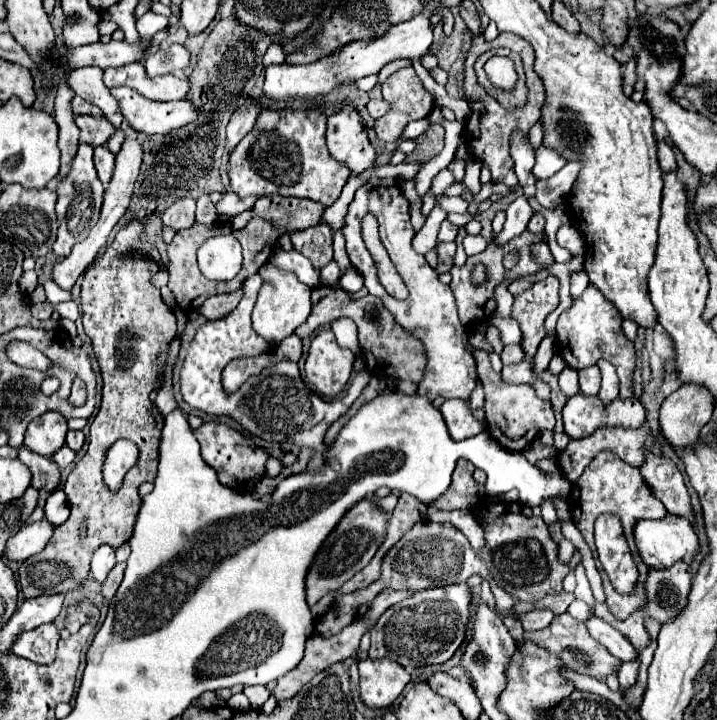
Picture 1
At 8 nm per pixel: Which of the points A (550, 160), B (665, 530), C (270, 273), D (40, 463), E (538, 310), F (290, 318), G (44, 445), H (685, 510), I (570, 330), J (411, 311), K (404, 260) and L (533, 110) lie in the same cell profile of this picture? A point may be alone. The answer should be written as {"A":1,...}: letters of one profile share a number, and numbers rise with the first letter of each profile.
{"A":1,"B":2,"C":3,"D":4,"E":5,"F":3,"G":6,"H":7,"I":8,"J":9,"K":9,"L":10}

